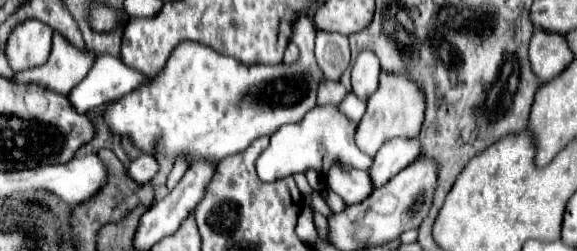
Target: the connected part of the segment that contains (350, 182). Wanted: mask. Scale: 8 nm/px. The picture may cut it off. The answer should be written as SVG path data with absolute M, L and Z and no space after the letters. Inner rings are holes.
M333 164L325 176L325 182L345 200L345 204L357 204L373 190L369 174L349 164Z

